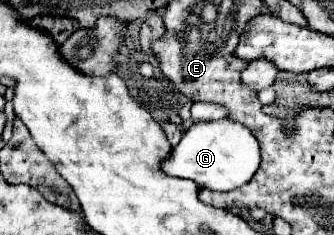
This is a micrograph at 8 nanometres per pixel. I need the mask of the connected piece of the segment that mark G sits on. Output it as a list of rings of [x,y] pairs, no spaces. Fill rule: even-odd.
[[[230,118],[212,122],[194,122],[182,136],[182,140],[172,148],[170,156],[160,162],[162,172],[178,178],[194,180],[198,186],[208,190],[228,192],[244,186],[252,174],[258,170],[260,150],[258,140],[252,132]]]

